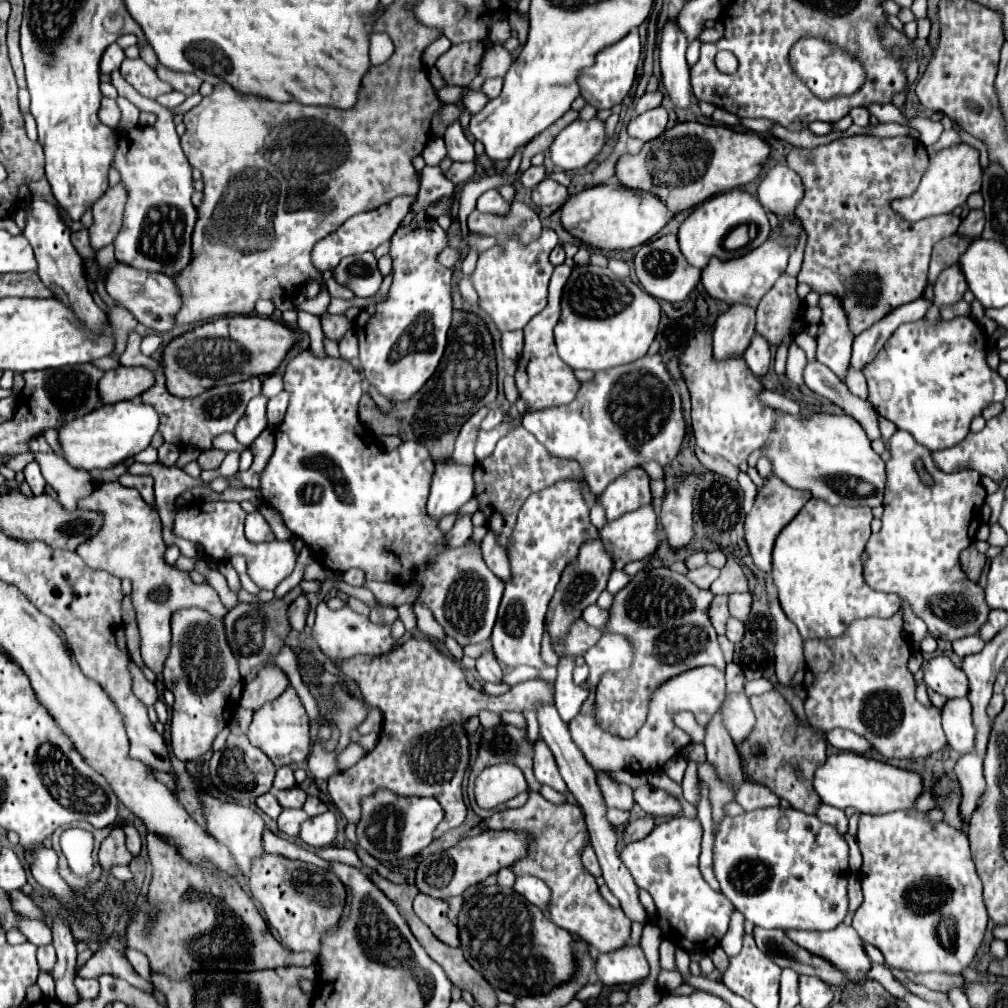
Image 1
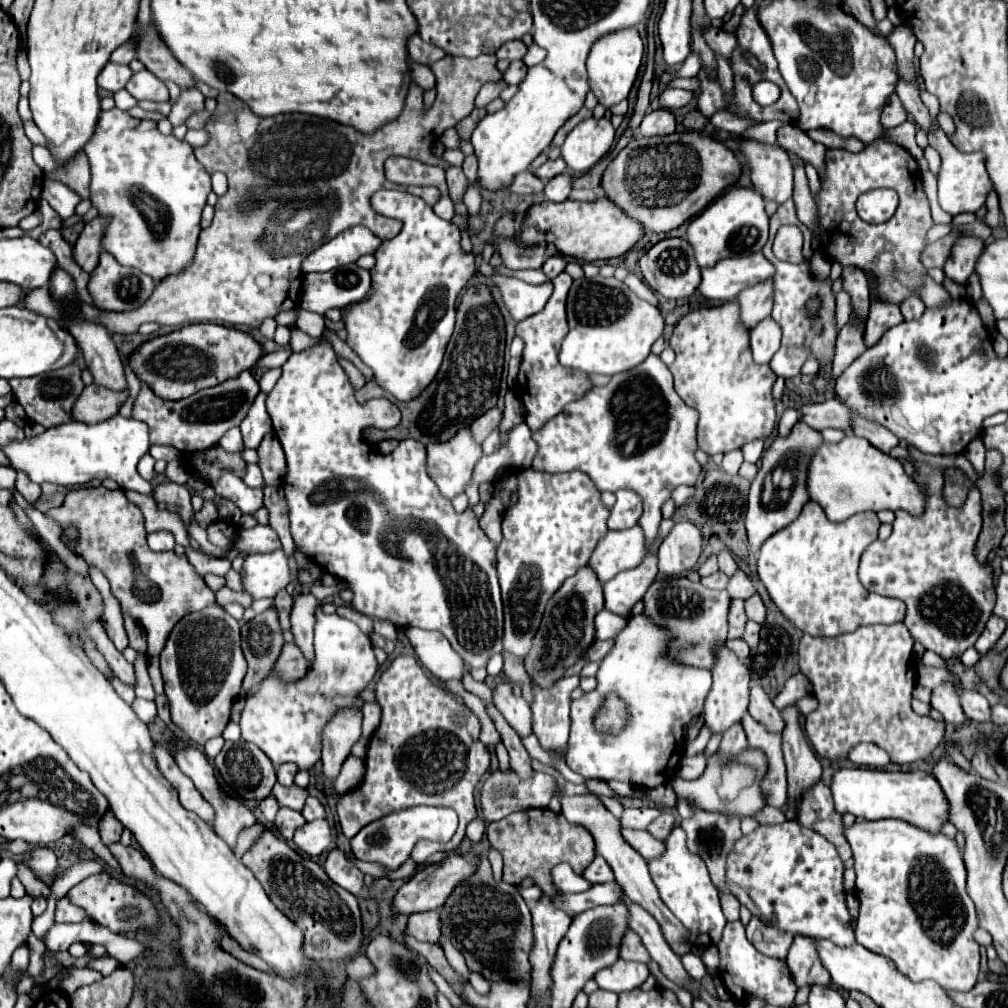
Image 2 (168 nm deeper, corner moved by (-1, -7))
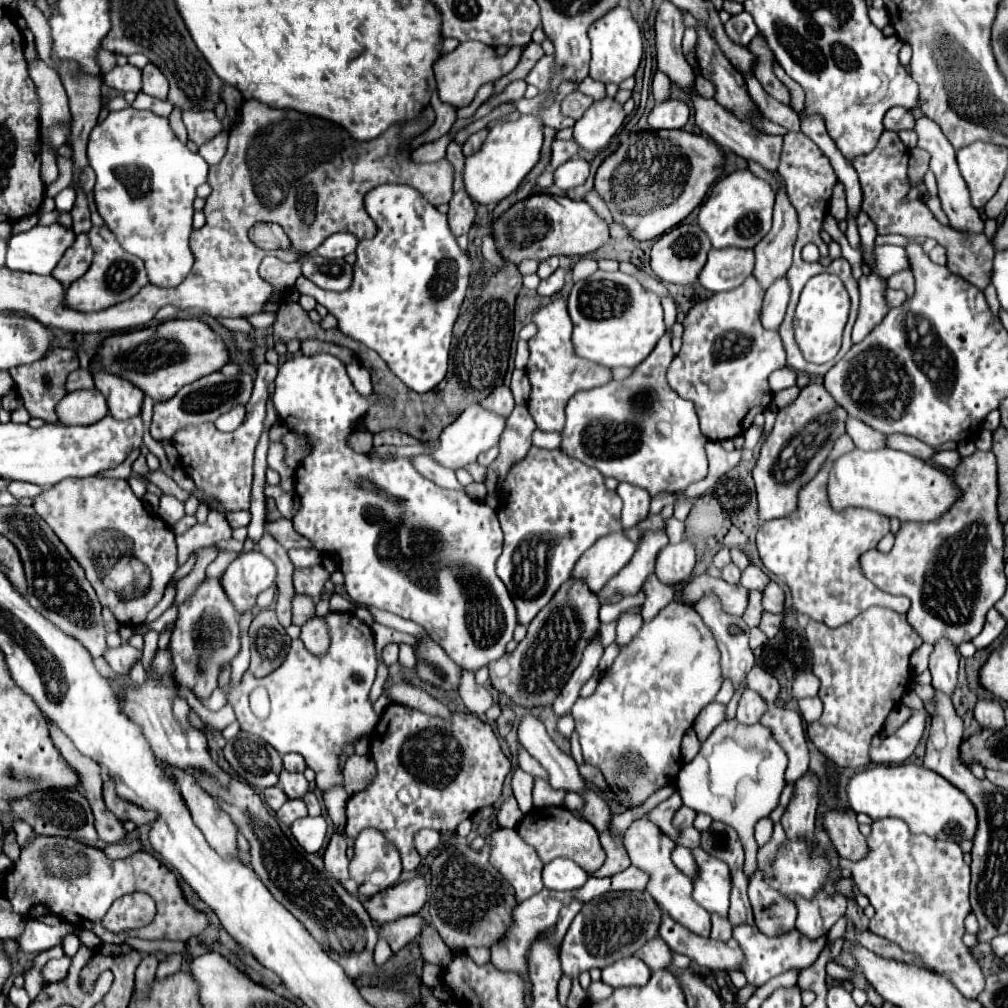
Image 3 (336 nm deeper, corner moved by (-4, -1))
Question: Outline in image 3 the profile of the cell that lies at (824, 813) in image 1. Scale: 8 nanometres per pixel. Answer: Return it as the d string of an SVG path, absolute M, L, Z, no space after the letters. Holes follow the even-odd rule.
M890 817L890 819L876 819L872 821L872 831L866 837L868 853L864 859L852 865L852 879L858 883L860 891L868 897L870 905L876 909L874 917L870 919L868 929L892 943L906 953L918 955L926 969L946 975L954 987L968 999L976 999L978 993L984 989L984 975L980 965L972 957L972 951L964 945L962 937L966 935L964 919L970 915L970 901L968 901L968 887L970 887L970 867L962 859L962 849L958 843L940 841L924 835L914 835L904 821Z

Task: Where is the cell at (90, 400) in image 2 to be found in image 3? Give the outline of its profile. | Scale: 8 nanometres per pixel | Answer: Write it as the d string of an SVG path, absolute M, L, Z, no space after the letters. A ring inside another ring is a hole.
M98 389L72 391L56 405L58 421L64 425L92 425L108 415L108 405Z

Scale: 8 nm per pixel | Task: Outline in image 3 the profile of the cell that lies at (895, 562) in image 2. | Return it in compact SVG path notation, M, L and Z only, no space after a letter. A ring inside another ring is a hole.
M976 451L970 457L962 457L960 465L952 473L954 485L962 491L956 503L930 523L900 523L896 533L896 541L892 551L882 553L878 549L870 549L860 557L862 573L882 591L892 595L906 595L912 601L908 611L908 623L922 637L924 643L934 645L936 641L948 637L952 645L962 645L972 641L984 627L984 617L988 609L1004 595L1006 591L1006 575L1004 575L1004 535L1002 525L996 515L996 457L992 451Z

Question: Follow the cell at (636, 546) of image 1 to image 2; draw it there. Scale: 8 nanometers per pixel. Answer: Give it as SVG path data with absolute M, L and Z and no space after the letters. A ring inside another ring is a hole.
M639 525L625 531L609 531L589 557L589 567L601 583L607 583L617 573L633 569L645 555L645 537Z

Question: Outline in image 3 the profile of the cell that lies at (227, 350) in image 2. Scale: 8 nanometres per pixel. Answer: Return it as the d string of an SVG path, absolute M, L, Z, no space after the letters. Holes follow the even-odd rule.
M172 319L156 327L112 335L98 349L98 355L104 369L132 381L154 401L168 401L180 387L216 373L230 363L230 353L222 337L200 319Z

